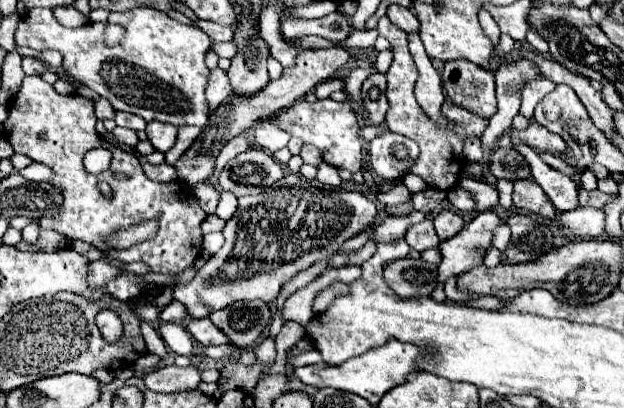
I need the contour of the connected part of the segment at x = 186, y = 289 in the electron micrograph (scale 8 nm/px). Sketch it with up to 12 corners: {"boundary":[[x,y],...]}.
{"boundary":[[287,174],[239,198],[223,248],[173,298],[193,318],[273,304],[367,230],[361,192]]}

